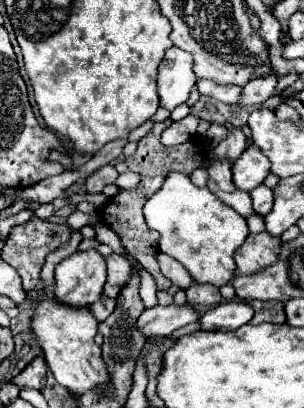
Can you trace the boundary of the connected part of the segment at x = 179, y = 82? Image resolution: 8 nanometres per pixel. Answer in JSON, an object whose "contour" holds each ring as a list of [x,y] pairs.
{"contour":[[[179,47],[167,49],[157,75],[159,107],[173,111],[177,105],[185,103],[189,99],[189,91],[193,89],[195,81],[197,79],[193,73],[191,55],[187,55],[187,51]]]}

